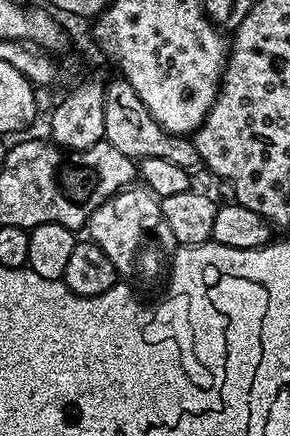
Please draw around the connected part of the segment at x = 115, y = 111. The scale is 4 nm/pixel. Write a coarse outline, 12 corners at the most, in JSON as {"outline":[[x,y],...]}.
{"outline":[[128,81],[105,85],[105,140],[191,171],[194,140],[167,133]]}

